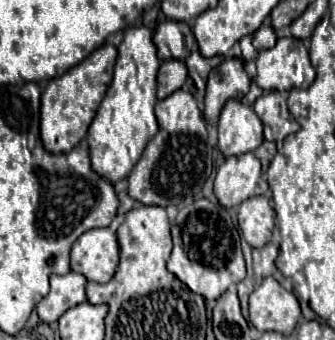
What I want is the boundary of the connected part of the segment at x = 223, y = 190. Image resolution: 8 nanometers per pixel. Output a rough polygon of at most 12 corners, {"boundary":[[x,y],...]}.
{"boundary":[[253,152],[229,156],[217,170],[215,196],[235,208],[261,194]]}

